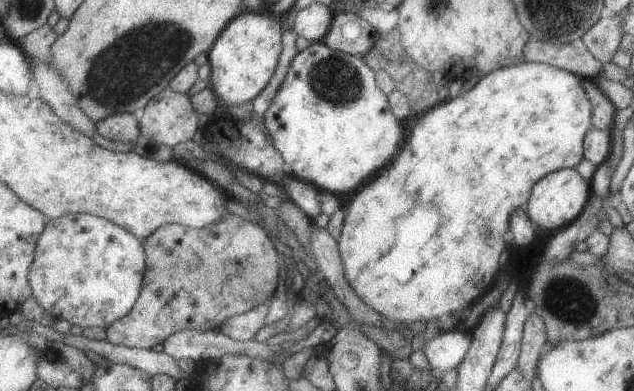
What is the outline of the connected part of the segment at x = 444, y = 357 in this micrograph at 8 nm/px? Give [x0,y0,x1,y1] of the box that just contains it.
[423,331,473,370]

